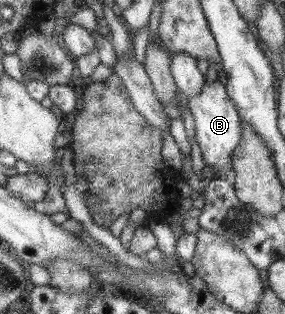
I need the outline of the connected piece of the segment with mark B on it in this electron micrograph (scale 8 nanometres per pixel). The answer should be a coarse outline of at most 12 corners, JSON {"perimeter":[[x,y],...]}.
{"perimeter":[[206,82],[188,98],[204,162],[226,179],[242,138],[227,86]]}

